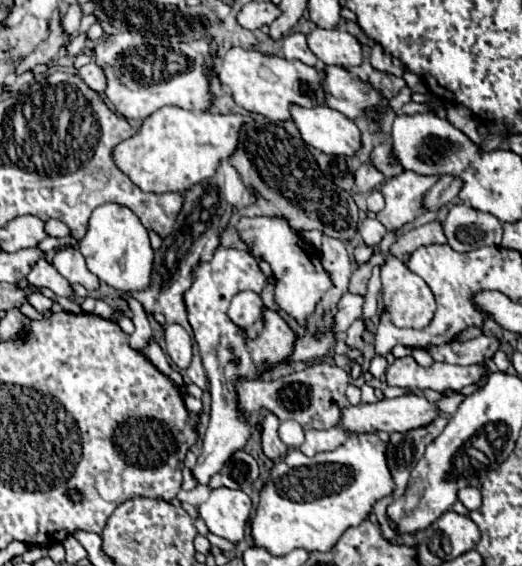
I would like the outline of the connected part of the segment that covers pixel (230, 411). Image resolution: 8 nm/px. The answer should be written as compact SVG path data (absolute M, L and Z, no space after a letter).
M217 246L209 262L199 262L193 268L191 288L183 294L187 318L199 344L199 354L209 378L211 392L211 422L203 436L203 452L197 458L197 466L193 472L201 484L207 484L209 478L217 474L217 470L221 470L221 466L225 466L225 462L237 450L243 450L253 434L253 426L239 410L235 382L255 380L259 374L275 366L291 362L295 332L277 312L263 310L265 328L255 338L249 338L245 330L235 326L235 322L227 316L233 294L239 294L241 290L253 290L259 294L261 288L261 270L255 258L249 256L249 252Z

